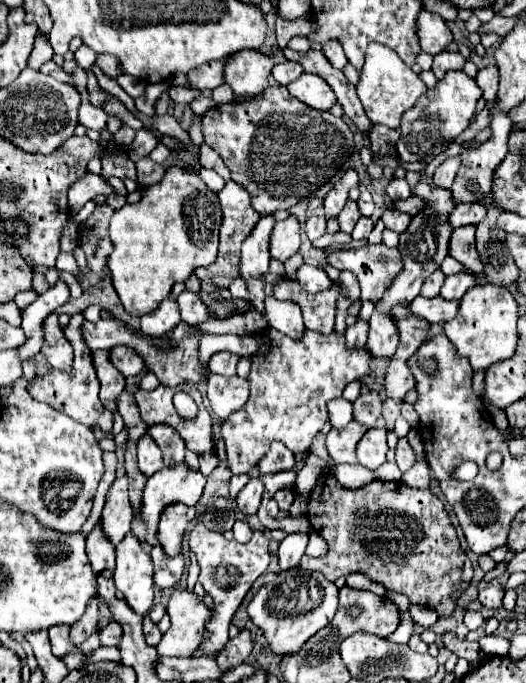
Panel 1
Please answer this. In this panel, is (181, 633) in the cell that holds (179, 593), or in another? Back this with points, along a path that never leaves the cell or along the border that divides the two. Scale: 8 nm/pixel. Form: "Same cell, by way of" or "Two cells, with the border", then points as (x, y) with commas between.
Same cell, by way of (188, 613)

